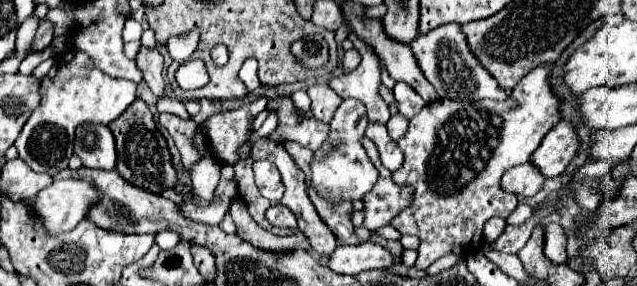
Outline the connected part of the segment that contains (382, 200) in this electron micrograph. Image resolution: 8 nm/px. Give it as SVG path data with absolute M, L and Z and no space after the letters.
M368 137L362 139L362 147L366 149L368 159L378 169L378 175L380 175L374 189L370 189L370 193L366 193L366 197L362 199L364 201L364 227L378 229L382 225L388 225L392 217L398 215L402 209L410 207L414 189L410 185L402 187L392 181L392 173L382 167L378 151Z

